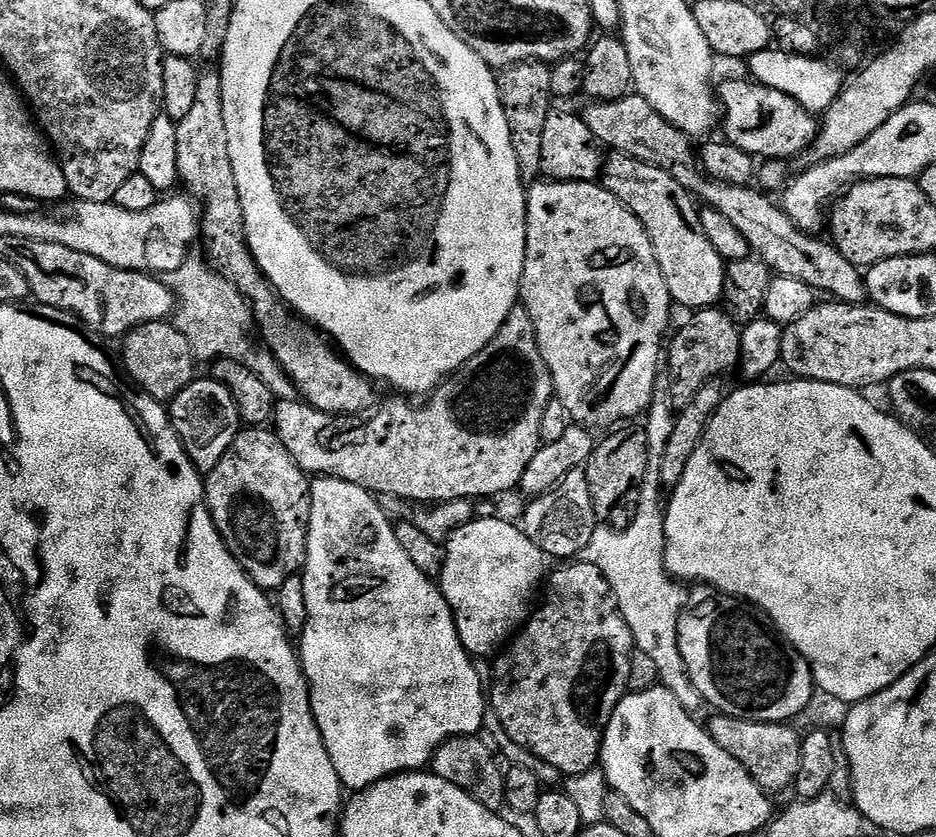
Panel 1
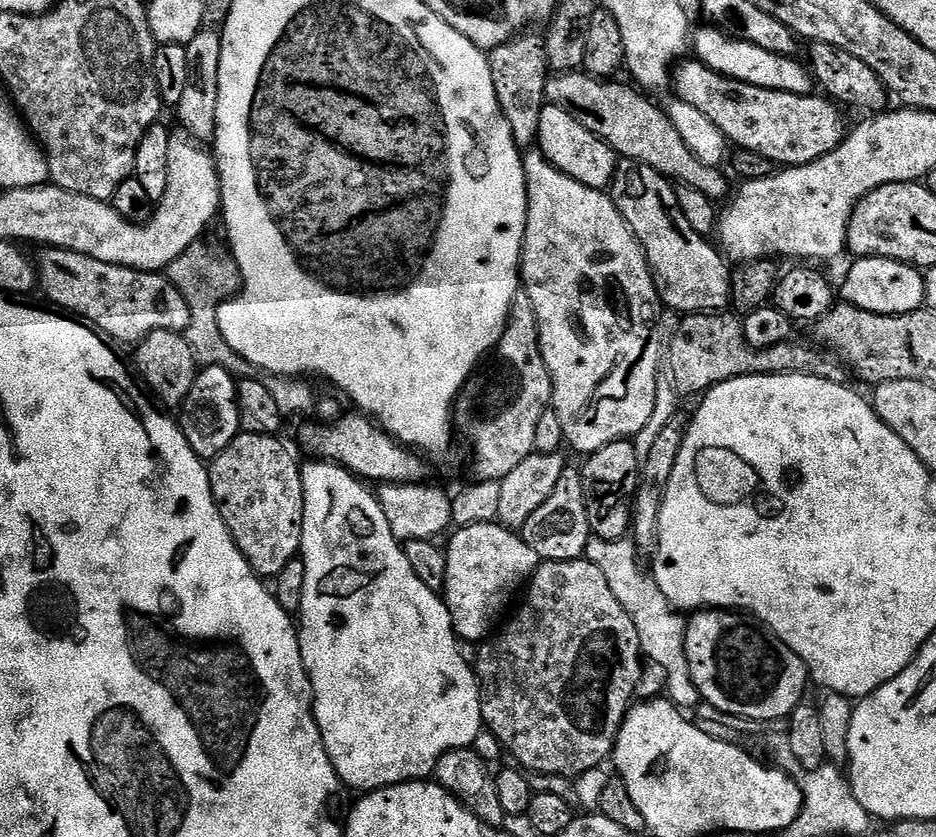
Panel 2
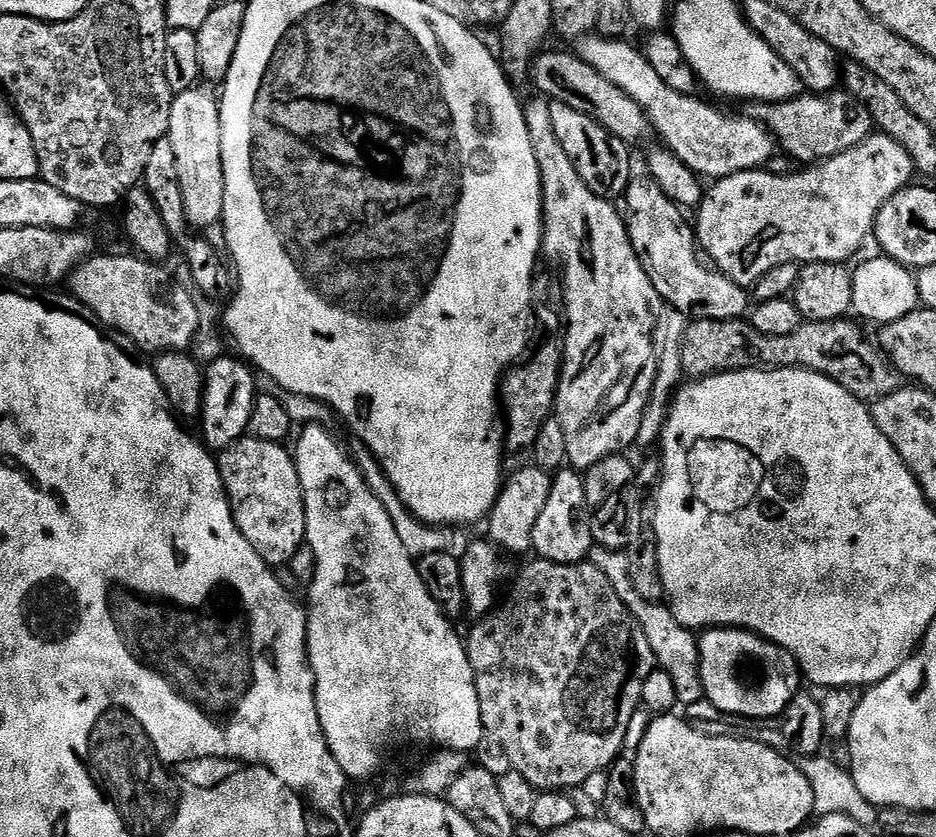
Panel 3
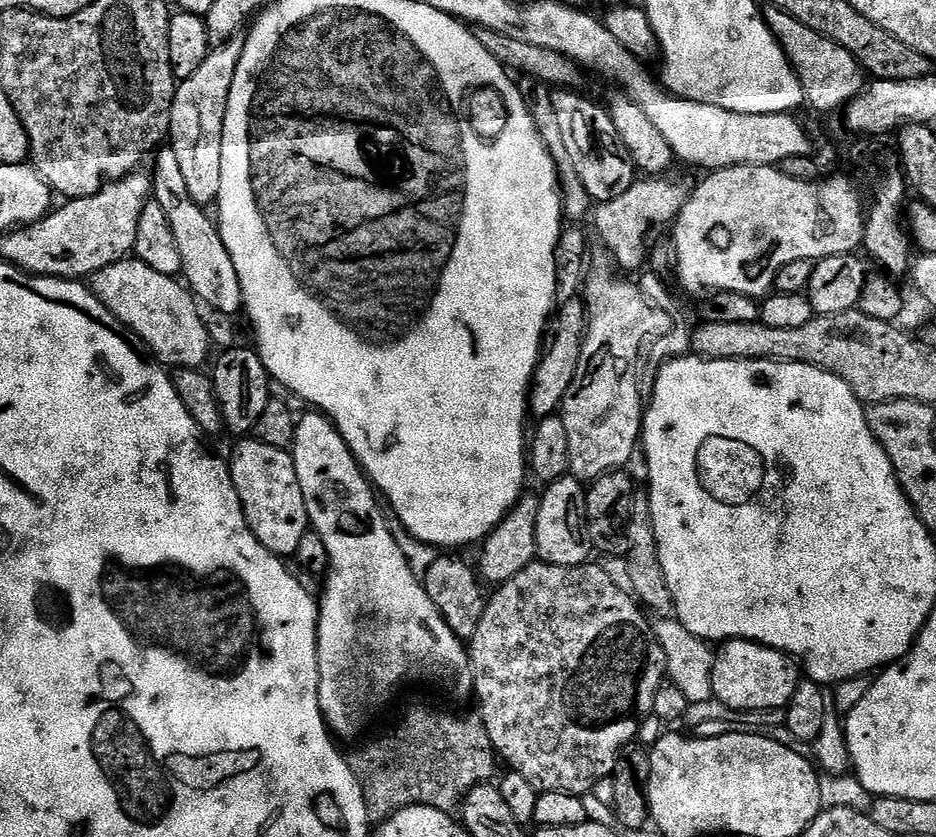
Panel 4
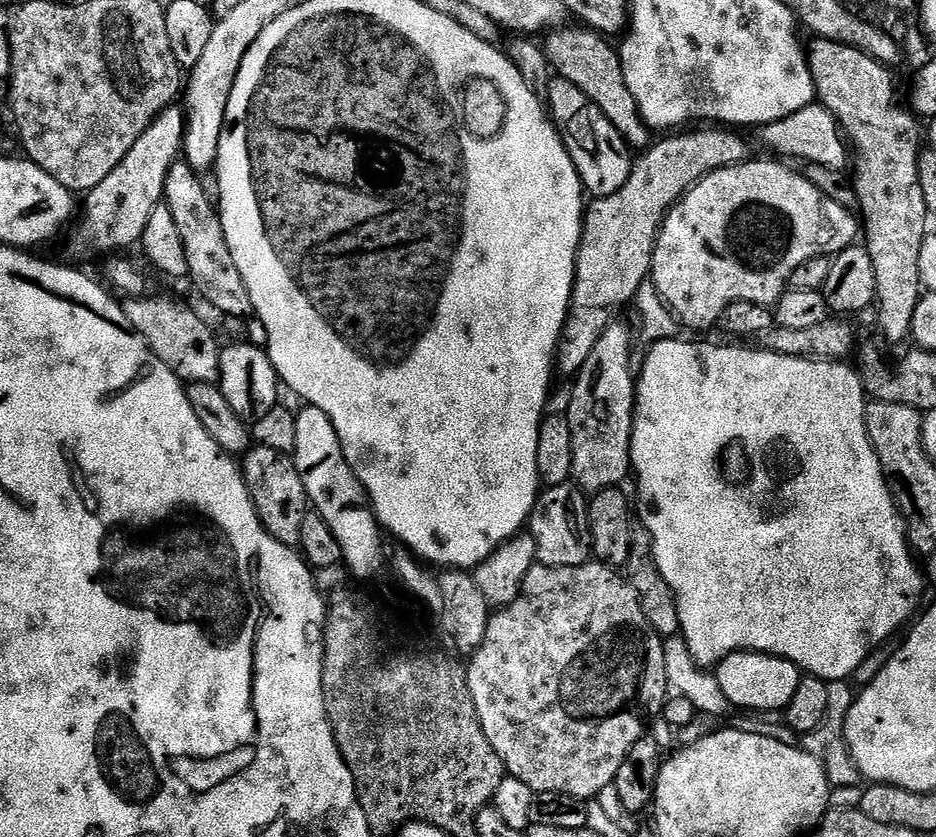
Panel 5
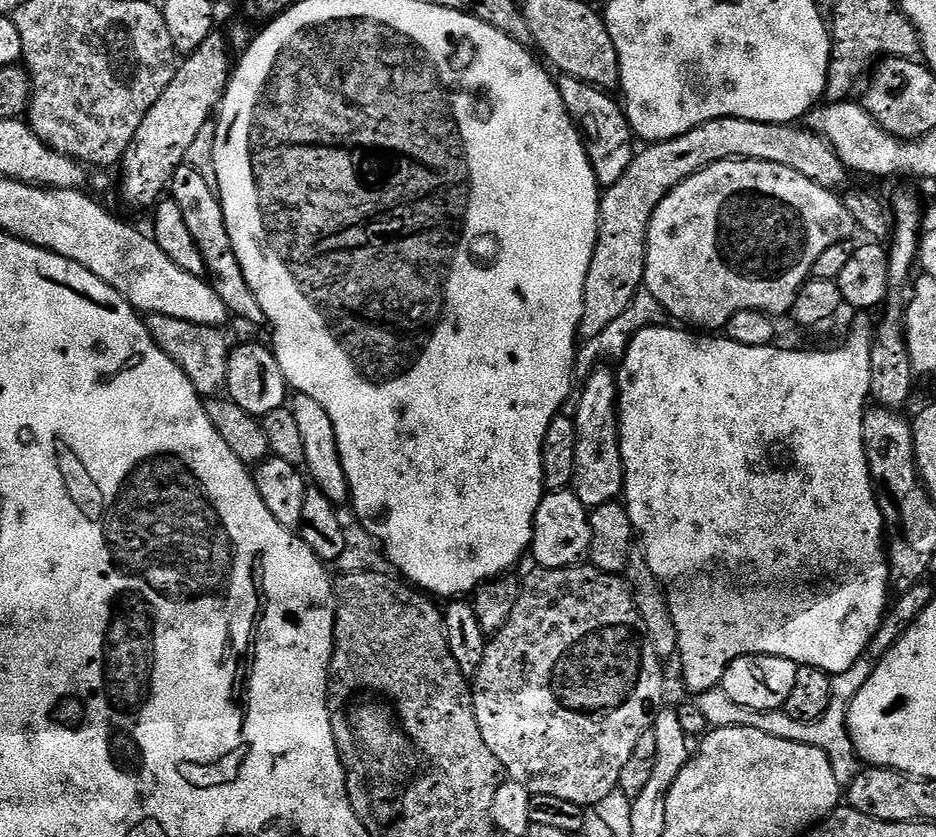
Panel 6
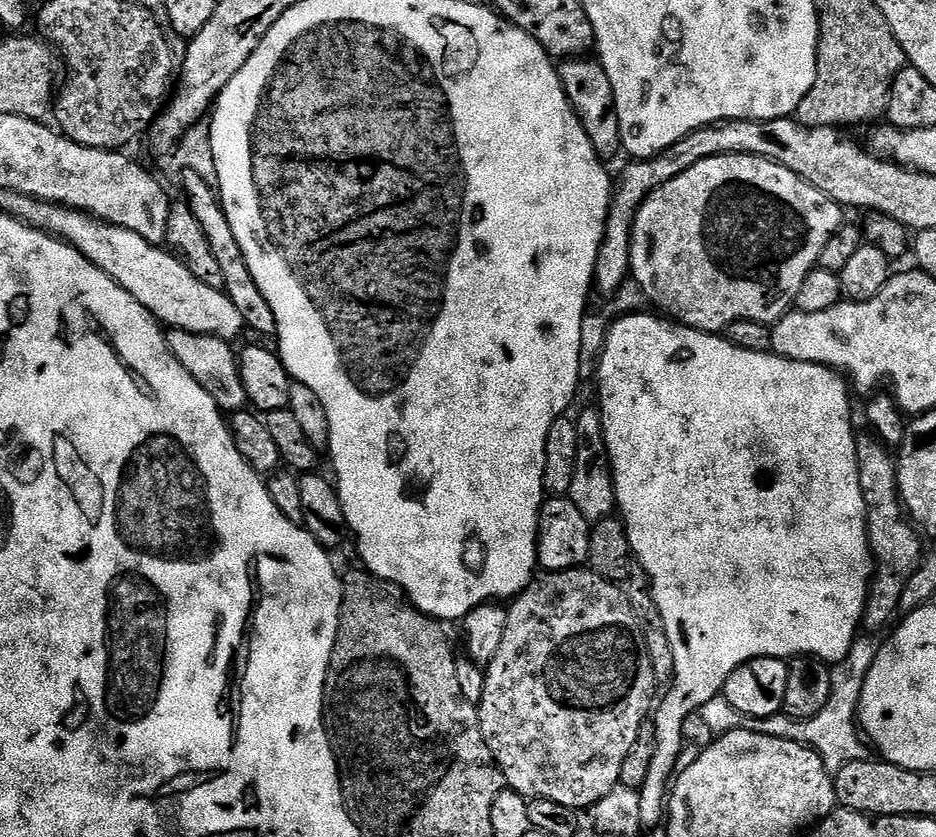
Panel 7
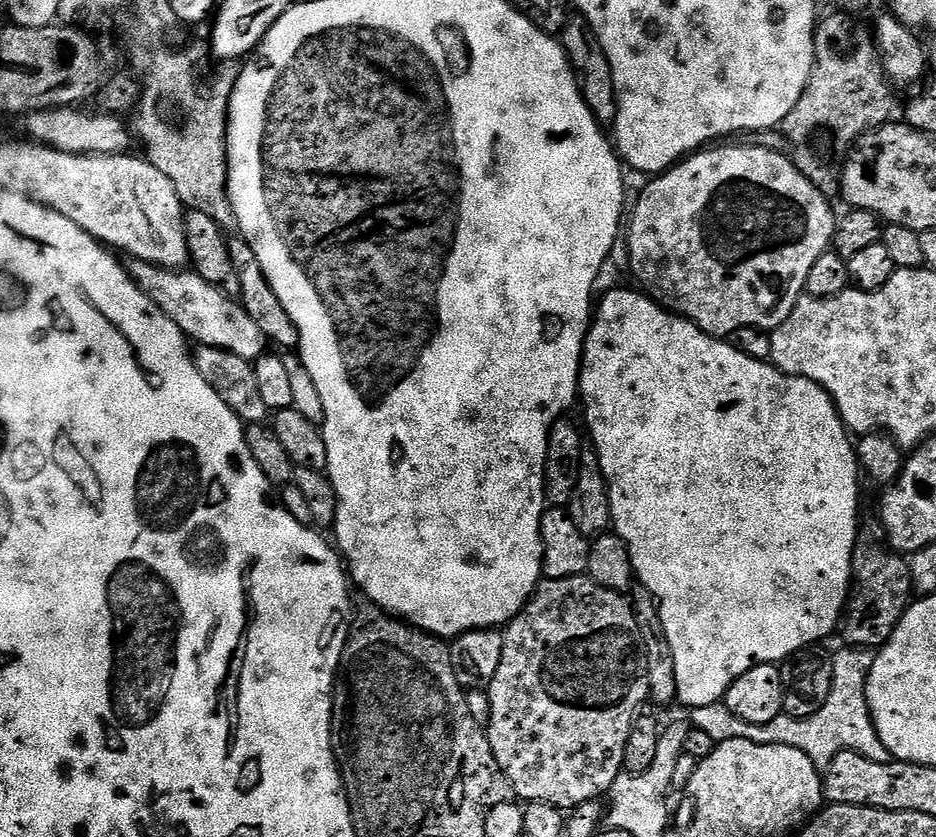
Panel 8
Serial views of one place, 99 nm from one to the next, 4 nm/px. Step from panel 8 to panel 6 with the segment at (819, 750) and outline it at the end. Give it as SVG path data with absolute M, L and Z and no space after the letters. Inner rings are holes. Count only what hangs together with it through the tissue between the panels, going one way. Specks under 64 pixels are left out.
M862 658L850 666L850 670L842 670L842 674L832 676L832 693L830 706L826 706L826 714L814 722L794 722L783 710L778 712L763 712L749 710L746 706L738 706L738 702L730 702L723 688L717 686L708 692L701 692L695 697L698 710L706 718L709 729L714 728L749 728L762 730L762 734L770 734L774 738L786 738L786 742L798 742L806 746L814 746L822 750L830 758L830 766L834 766L834 778L838 778L841 786L846 786L858 778L862 770L862 761L856 752L854 742L848 733L848 708L854 702L858 690L866 686L866 678L870 678L874 664L871 659Z

